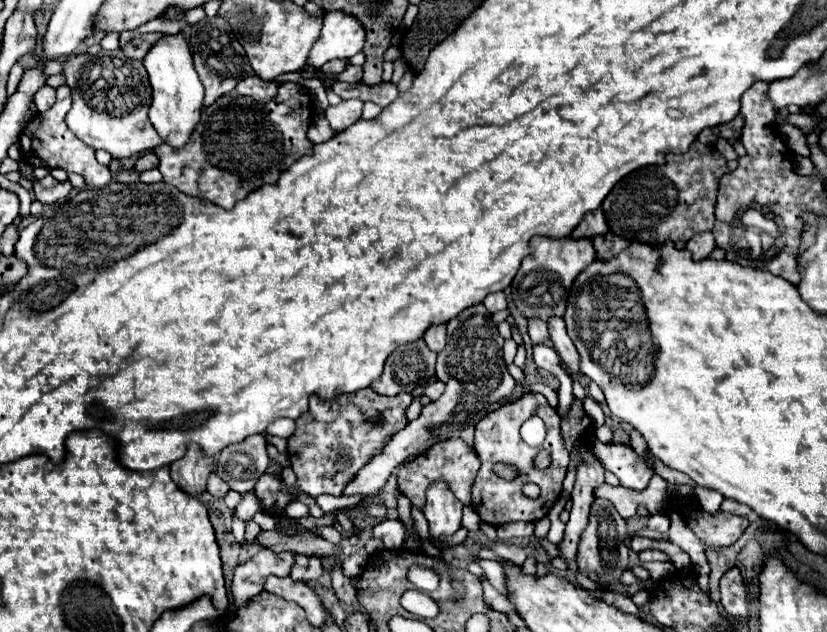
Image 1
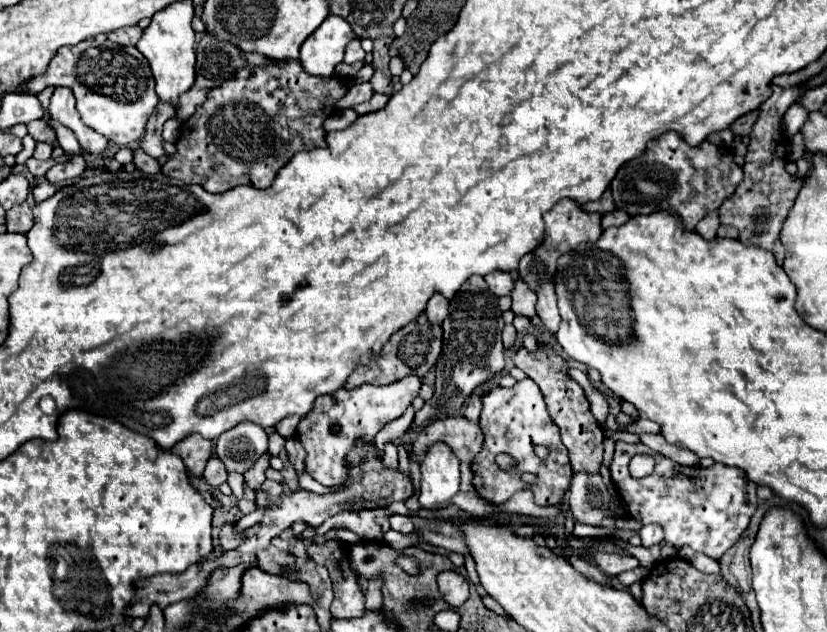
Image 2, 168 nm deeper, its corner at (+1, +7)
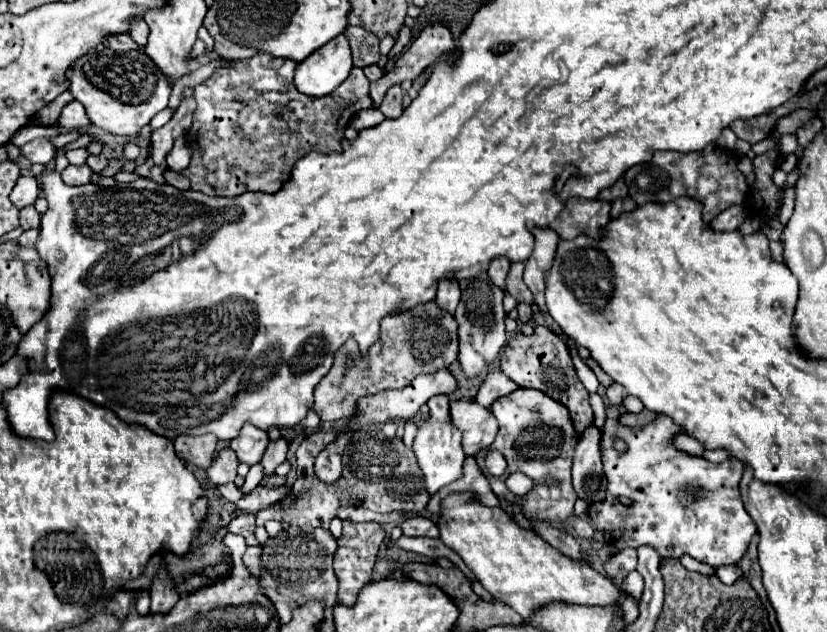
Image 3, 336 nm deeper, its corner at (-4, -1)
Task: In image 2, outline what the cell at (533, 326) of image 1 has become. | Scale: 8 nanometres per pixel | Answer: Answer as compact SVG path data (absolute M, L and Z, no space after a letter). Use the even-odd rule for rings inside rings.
M516 279L512 289L512 313L532 319L536 315L536 293L526 287L524 281Z

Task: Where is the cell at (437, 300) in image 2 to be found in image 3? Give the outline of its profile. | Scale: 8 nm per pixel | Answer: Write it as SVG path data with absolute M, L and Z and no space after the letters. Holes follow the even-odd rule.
M441 279L439 281L439 289L437 289L437 305L441 309L445 309L447 313L455 313L455 307L461 299L461 291L459 291L459 283L453 279Z

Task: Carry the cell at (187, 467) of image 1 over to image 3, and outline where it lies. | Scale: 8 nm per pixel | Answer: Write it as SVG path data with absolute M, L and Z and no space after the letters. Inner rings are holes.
M211 433L199 435L199 437L181 435L181 437L175 439L175 453L183 461L193 463L201 469L207 469L211 465L215 449L217 449L217 437L211 435Z

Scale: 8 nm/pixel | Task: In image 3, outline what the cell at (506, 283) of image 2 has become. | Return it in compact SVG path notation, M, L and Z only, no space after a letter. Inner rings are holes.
M495 257L491 263L489 263L489 277L495 281L495 285L499 285L501 289L505 289L505 277L507 277L507 271L509 271L509 261L507 257Z

